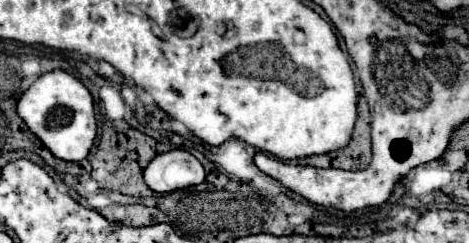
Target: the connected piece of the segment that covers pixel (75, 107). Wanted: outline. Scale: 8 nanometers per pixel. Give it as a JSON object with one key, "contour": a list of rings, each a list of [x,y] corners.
{"contour":[[[53,70],[39,76],[21,94],[17,102],[17,114],[27,124],[29,132],[33,132],[55,158],[65,162],[83,160],[89,154],[97,136],[91,92],[77,78],[63,70]]]}

